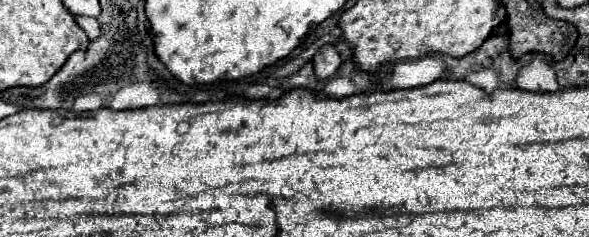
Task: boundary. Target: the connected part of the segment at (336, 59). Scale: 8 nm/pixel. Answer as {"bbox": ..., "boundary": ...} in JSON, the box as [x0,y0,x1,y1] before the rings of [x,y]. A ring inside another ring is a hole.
{"bbox":[313,45,341,81],"boundary":[[[323,45],[315,57],[313,57],[313,65],[315,65],[315,75],[317,79],[325,81],[329,77],[333,77],[341,65],[341,55],[339,51],[335,49],[335,45]]]}

